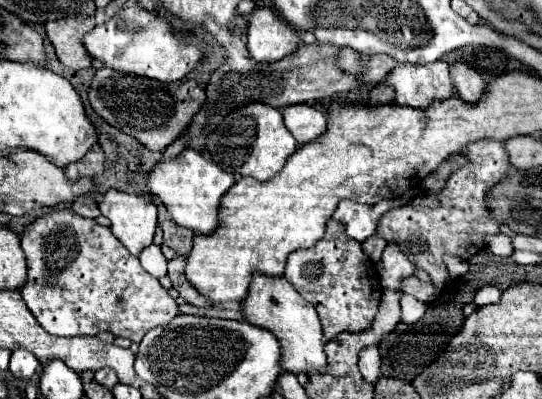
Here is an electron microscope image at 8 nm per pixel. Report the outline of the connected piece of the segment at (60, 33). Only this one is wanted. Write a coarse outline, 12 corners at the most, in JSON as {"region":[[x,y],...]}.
{"region":[[61,18],[45,30],[57,58],[73,68],[91,68],[81,38],[95,18]]}

